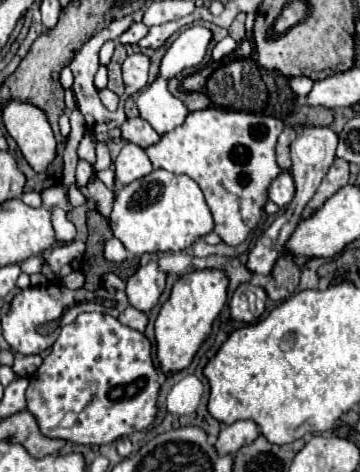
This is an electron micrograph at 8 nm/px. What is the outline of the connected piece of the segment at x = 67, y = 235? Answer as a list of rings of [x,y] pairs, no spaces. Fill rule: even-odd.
[[[52,208],[52,224],[56,230],[56,240],[58,244],[70,244],[76,236],[74,224],[68,220],[66,212],[62,208]]]

